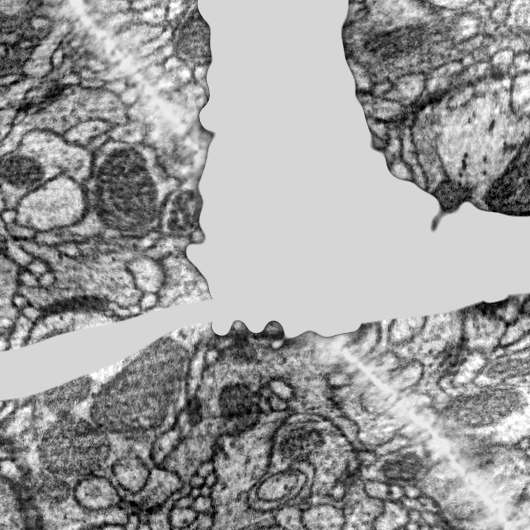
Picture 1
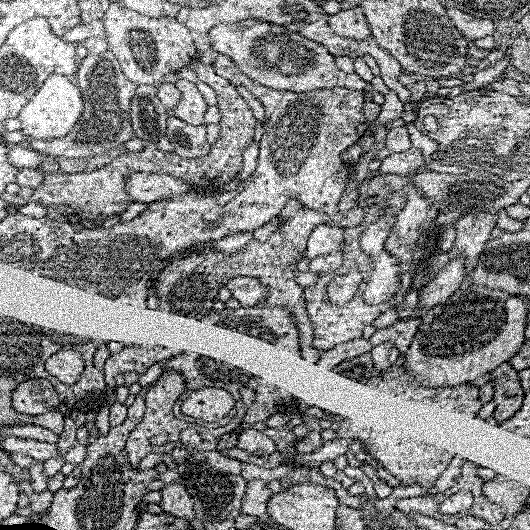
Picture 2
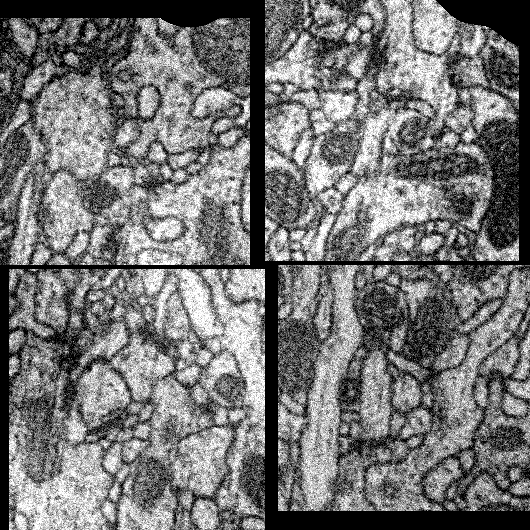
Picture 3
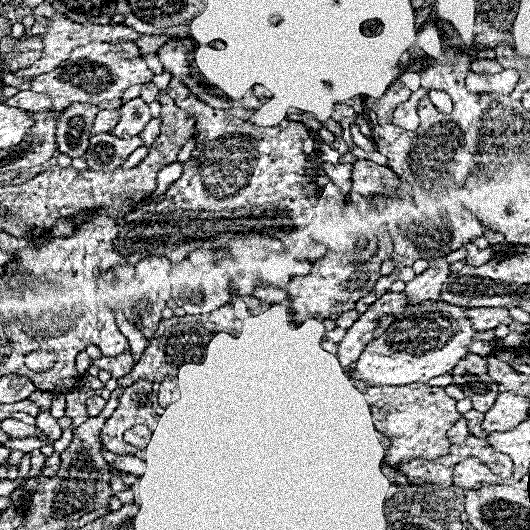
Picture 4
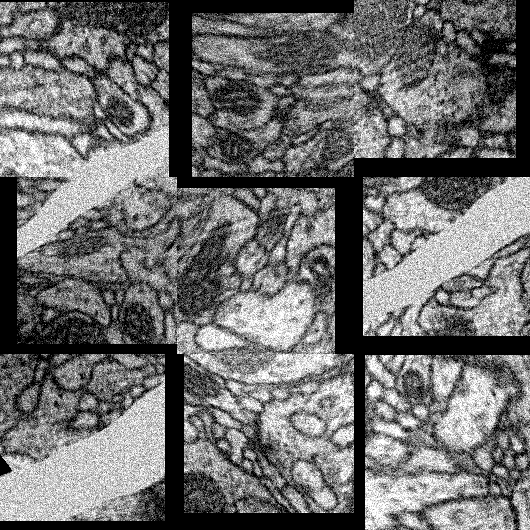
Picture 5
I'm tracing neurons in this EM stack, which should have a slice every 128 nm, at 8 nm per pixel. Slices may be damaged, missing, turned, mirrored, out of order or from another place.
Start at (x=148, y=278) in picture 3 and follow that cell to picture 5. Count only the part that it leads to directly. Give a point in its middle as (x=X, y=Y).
(x=445, y=373)

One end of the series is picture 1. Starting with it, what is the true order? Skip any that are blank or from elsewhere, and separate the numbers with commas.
1, 2, 4, 5, 3

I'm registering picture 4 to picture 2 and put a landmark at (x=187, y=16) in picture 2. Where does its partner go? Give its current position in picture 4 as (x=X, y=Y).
(x=145, y=36)

